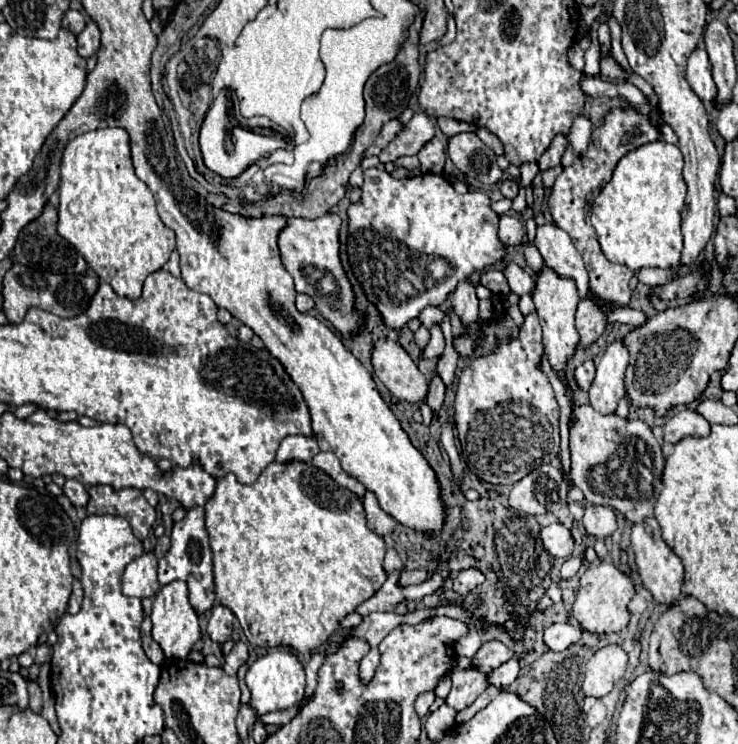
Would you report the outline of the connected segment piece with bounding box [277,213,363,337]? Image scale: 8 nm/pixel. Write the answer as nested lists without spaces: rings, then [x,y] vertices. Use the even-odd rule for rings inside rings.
[[[325,213],[317,219],[295,219],[289,217],[287,225],[279,233],[279,251],[285,269],[295,279],[295,289],[299,293],[311,295],[319,313],[333,323],[333,327],[351,337],[359,331],[363,317],[353,309],[353,289],[339,261],[339,227],[341,219],[335,213]]]

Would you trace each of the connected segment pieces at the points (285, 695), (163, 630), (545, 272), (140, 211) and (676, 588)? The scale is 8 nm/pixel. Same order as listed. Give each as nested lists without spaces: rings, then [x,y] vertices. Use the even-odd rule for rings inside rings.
[[[279,649],[269,655],[259,657],[249,669],[247,669],[247,687],[251,691],[251,707],[259,713],[271,713],[271,711],[285,711],[293,705],[297,705],[305,697],[305,669],[299,663],[299,659],[287,651]]]
[[[177,579],[177,581],[169,583],[169,585],[163,585],[161,591],[155,595],[151,621],[153,621],[153,639],[161,645],[165,657],[187,659],[187,655],[189,655],[193,643],[201,637],[197,611],[191,607],[187,583],[181,581],[181,579]]]
[[[547,265],[541,267],[537,273],[535,289],[533,289],[533,303],[535,303],[535,313],[539,317],[539,323],[543,327],[543,345],[545,353],[549,357],[549,363],[553,369],[559,371],[559,377],[563,379],[563,367],[569,357],[575,355],[577,343],[579,343],[579,333],[575,329],[575,311],[579,303],[579,293],[575,279],[571,277],[561,277]]]
[[[115,127],[89,131],[67,145],[61,163],[57,233],[65,237],[83,255],[83,259],[87,259],[87,265],[101,281],[107,281],[119,297],[139,299],[145,277],[167,263],[171,251],[175,249],[175,233],[165,227],[155,209],[153,193],[133,171],[129,135],[125,129]]]
[[[653,517],[639,523],[639,525],[633,525],[631,549],[635,553],[635,565],[639,569],[639,577],[643,581],[643,587],[653,595],[653,599],[663,605],[677,603],[681,597],[681,585],[683,585],[683,563],[661,539],[661,527]]]

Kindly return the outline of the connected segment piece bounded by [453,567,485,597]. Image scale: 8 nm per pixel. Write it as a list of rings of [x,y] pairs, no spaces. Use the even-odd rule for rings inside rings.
[[[465,569],[459,573],[459,577],[453,581],[453,589],[459,591],[459,595],[467,595],[469,591],[473,591],[477,585],[481,585],[485,581],[485,575],[479,569]]]

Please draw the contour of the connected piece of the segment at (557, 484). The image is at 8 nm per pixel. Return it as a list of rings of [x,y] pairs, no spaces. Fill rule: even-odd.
[[[553,465],[537,467],[513,485],[509,505],[527,515],[559,511],[563,505],[567,505],[567,485],[561,471]]]

